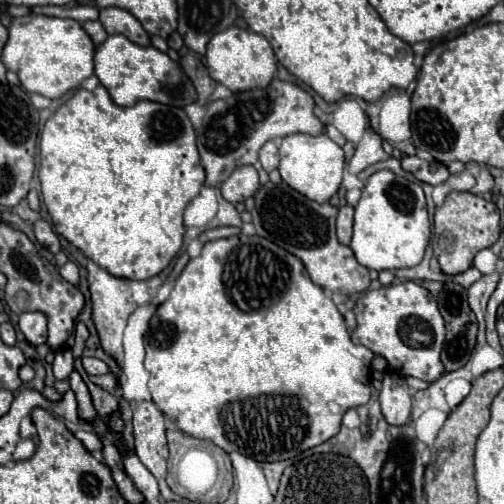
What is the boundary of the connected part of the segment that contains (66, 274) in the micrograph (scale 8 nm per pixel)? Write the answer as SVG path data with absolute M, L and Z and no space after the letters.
M66 262L66 264L60 268L60 274L62 274L64 280L68 280L68 282L72 282L72 284L76 284L78 278L80 278L80 274L78 274L78 266L76 266L74 262Z

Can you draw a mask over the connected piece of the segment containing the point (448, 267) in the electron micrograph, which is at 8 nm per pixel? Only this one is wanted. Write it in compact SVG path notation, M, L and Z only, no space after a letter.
M450 192L434 214L434 256L444 274L460 274L470 268L476 252L492 246L500 236L500 216L494 202L472 192Z

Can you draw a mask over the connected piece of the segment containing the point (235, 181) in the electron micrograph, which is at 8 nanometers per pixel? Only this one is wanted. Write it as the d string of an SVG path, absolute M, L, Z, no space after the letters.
M240 166L228 176L228 180L220 186L220 190L228 202L236 204L236 202L244 202L246 198L254 196L258 186L260 186L260 182L258 182L256 168L254 166Z

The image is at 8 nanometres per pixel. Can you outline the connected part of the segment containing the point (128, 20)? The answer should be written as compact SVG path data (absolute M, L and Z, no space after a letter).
M102 8L100 10L100 18L102 26L106 28L108 34L124 34L128 36L128 40L144 46L148 44L148 34L144 32L144 28L140 28L140 22L122 8Z

